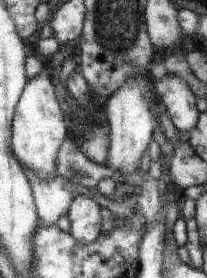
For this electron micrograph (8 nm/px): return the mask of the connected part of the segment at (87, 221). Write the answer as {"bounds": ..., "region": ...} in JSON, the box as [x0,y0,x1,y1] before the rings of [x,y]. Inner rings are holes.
{"bounds":[68,195,102,244],"region":[[[76,195],[68,209],[70,234],[84,244],[94,242],[102,232],[102,210],[94,200]]]}

